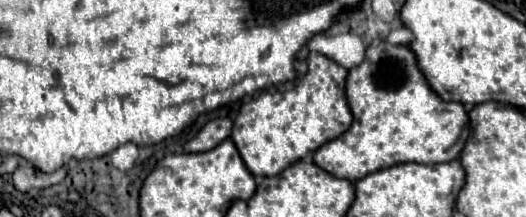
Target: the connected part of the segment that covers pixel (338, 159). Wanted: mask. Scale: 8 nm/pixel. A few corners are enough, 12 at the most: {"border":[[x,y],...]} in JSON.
{"border":[[371,44],[349,70],[351,128],[313,162],[355,182],[463,150],[407,46]]}

